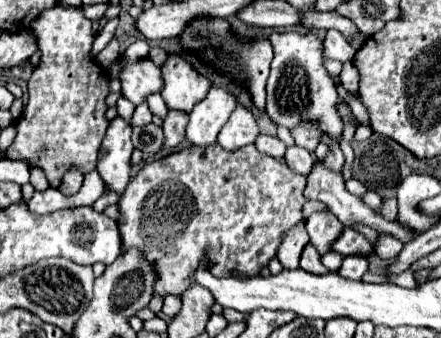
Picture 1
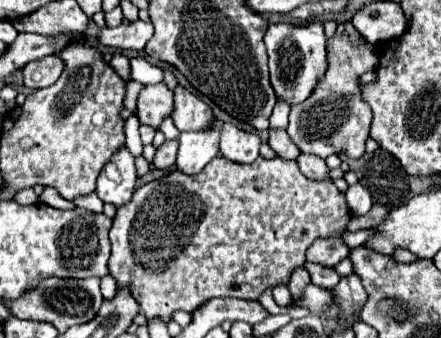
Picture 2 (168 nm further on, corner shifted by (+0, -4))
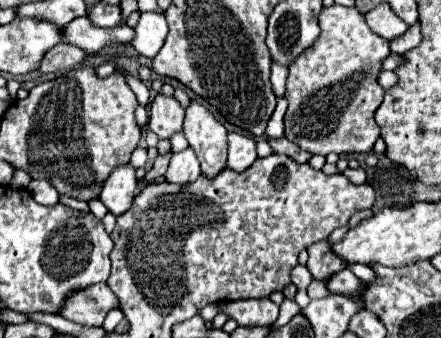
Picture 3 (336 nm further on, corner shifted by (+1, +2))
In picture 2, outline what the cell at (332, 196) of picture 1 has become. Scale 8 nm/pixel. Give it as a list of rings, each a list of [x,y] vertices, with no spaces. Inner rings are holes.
[[[300,154],[300,156],[296,158],[296,162],[298,162],[298,166],[300,166],[300,170],[302,170],[302,174],[304,174],[306,178],[312,178],[312,180],[330,178],[330,176],[328,176],[328,166],[326,166],[326,162],[324,162],[322,158],[318,158],[318,156]]]

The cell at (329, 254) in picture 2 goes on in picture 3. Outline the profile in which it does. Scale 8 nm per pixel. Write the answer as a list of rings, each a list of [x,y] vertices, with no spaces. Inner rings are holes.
[[[327,240],[309,246],[307,252],[309,252],[307,268],[311,270],[313,278],[317,278],[317,280],[325,280],[325,278],[329,278],[333,272],[339,272],[341,268],[347,266],[347,262],[333,252],[331,242],[327,242]]]

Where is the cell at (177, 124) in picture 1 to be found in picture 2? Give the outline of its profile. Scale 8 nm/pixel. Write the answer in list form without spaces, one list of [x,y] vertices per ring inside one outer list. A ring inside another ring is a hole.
[[[166,140],[166,142],[156,150],[154,166],[160,168],[160,170],[172,168],[174,162],[176,162],[176,152],[178,152],[178,140]]]

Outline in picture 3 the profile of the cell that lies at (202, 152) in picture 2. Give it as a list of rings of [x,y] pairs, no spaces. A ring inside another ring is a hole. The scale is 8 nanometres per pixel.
[[[187,146],[183,152],[177,152],[171,156],[171,164],[165,172],[165,180],[177,182],[177,184],[189,184],[189,182],[195,182],[199,174],[201,174],[199,160],[193,148]]]

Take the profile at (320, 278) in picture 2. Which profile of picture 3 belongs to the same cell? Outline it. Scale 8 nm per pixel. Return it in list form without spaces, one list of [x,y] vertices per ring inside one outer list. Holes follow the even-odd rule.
[[[347,268],[329,276],[325,280],[325,286],[329,292],[363,292],[365,290],[365,284],[357,280],[357,276],[353,276],[353,272],[349,272]]]

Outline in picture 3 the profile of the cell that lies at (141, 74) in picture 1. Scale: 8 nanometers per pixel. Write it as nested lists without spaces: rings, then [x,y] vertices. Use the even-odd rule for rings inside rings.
[[[159,92],[149,106],[149,130],[153,130],[159,138],[171,138],[181,130],[183,116],[183,106],[173,96],[163,96]]]

